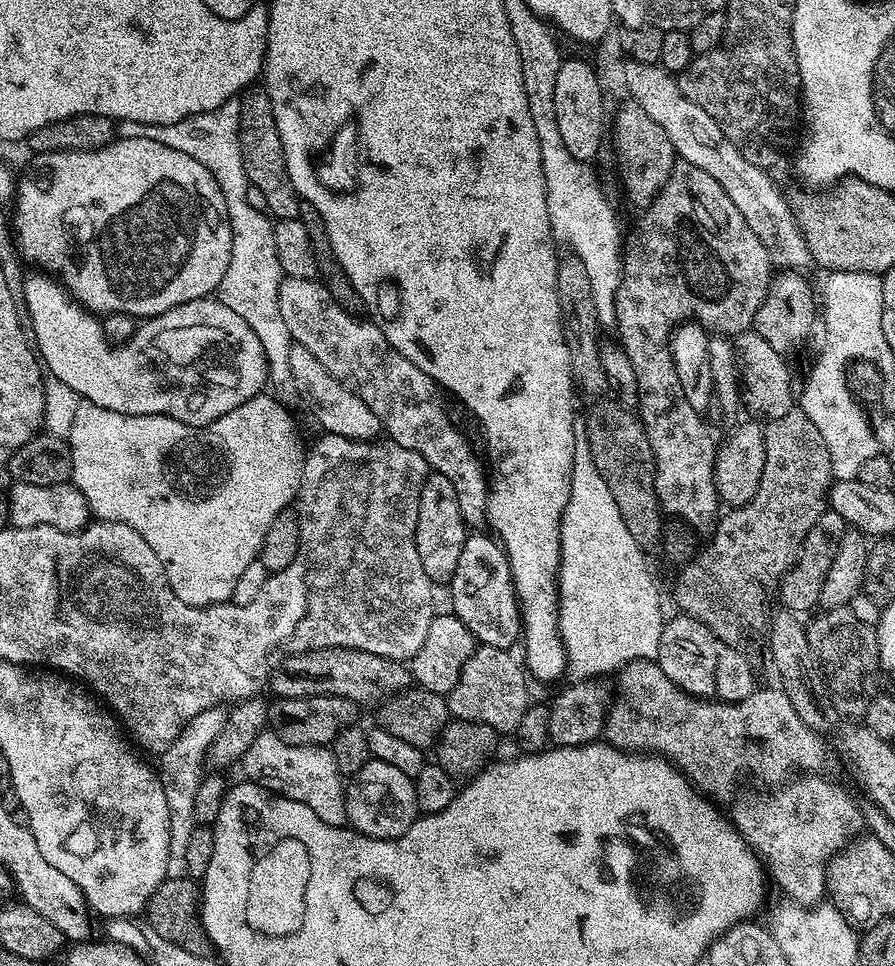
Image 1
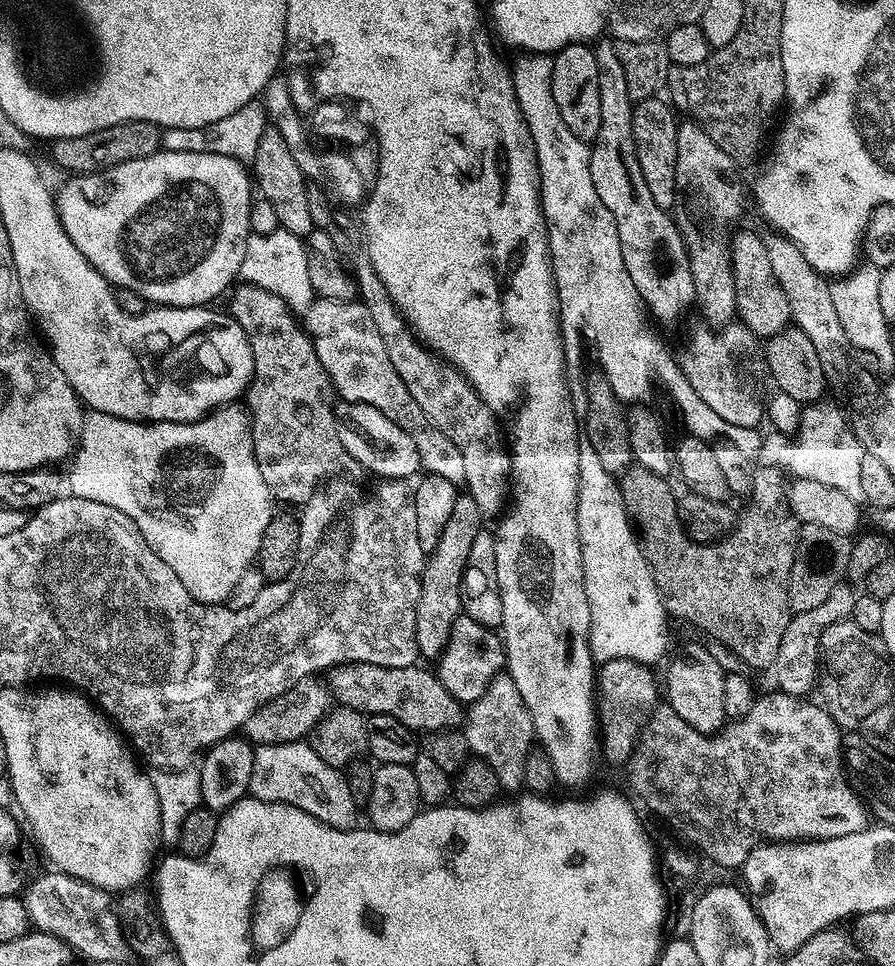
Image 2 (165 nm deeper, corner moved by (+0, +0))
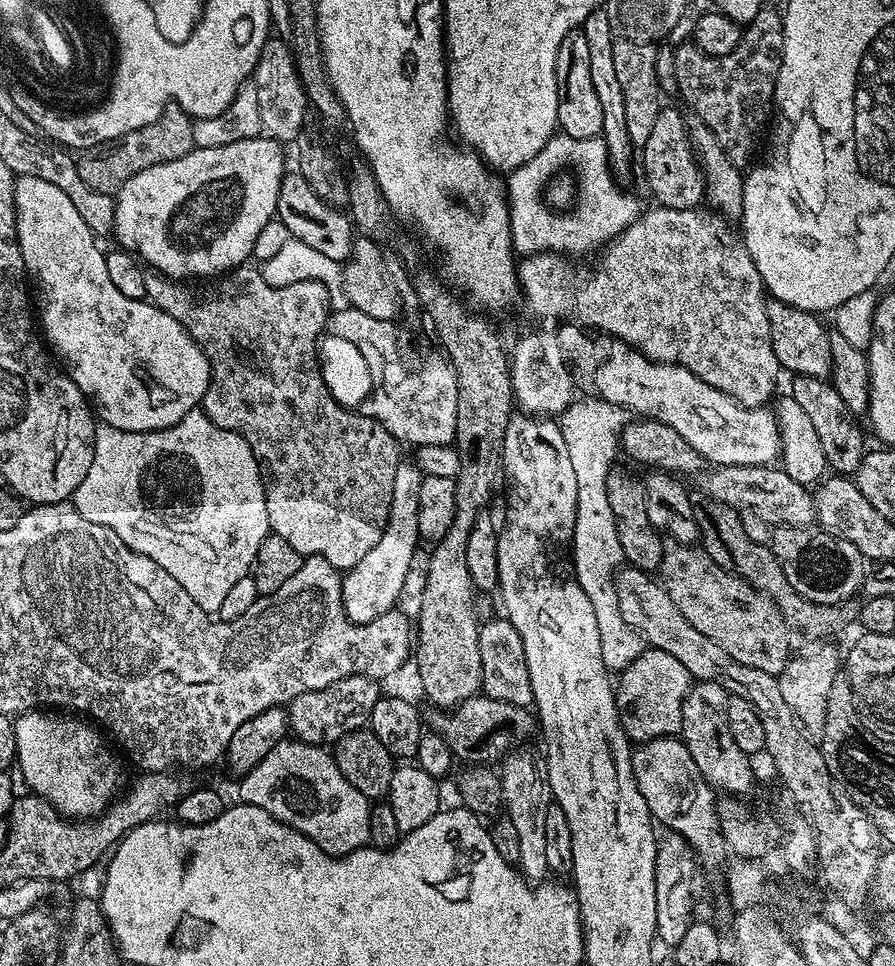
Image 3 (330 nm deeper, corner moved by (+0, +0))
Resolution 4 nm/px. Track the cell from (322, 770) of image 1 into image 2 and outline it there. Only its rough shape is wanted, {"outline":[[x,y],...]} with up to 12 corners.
{"outline":[[311,743],[262,744],[249,793],[331,828],[357,823],[348,777]]}

